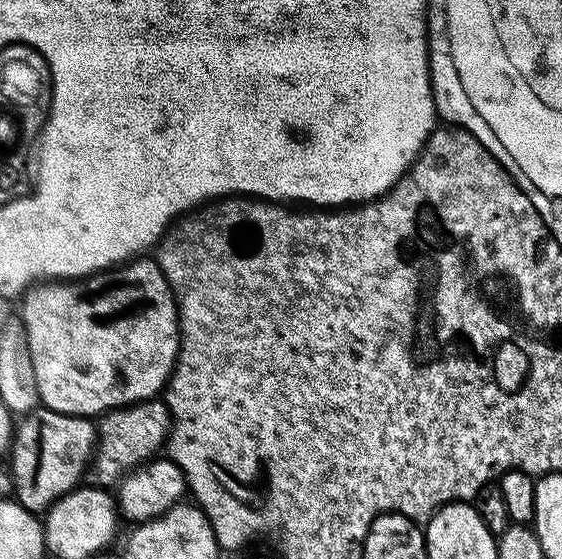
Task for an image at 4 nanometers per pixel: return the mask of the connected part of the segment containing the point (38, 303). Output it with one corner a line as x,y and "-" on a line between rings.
134,259
129,263
117,266
109,271
93,274
85,278
84,283
39,283
26,290
24,296
21,298
22,304
22,321
20,320
21,328
26,335
26,343
30,348
32,355
32,371
36,371
36,387
38,388
38,400
45,408
49,409
51,413
67,413
73,417
88,417
91,419
97,418
99,415
109,413
111,409
121,409
125,406
135,404
139,401
148,401
157,398
159,394
166,388
166,382
169,381
171,373
174,372
174,365
178,362
178,302
174,299
174,292
168,287
168,283
164,279
164,275
160,271
157,260
150,259
150,261
142,261
146,259

